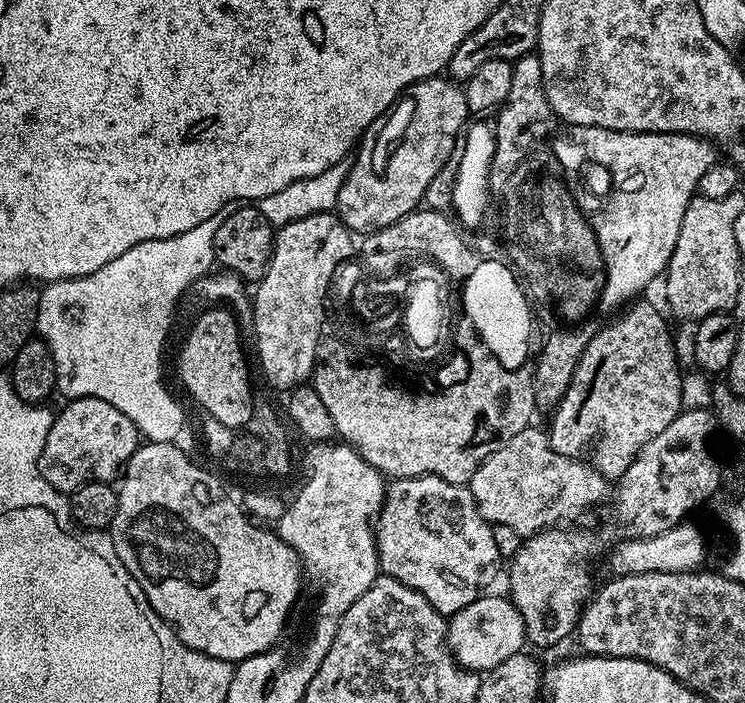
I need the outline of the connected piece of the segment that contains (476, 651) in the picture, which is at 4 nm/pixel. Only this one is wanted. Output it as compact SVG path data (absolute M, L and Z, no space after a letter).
M482 594L470 606L458 610L448 620L446 647L461 668L477 674L489 672L494 666L506 662L514 653L525 647L526 637L522 614L518 614L511 599Z

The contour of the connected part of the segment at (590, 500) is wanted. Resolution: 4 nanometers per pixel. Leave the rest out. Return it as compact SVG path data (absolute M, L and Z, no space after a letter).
M529 426L522 429L506 446L490 454L472 475L472 497L489 524L510 526L527 538L546 528L563 525L571 516L580 516L595 504L605 503L610 484L583 459L558 454L550 446L547 431Z

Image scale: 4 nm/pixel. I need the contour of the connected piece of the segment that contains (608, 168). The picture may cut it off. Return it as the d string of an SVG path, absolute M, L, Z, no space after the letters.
M579 126L569 127L567 131L565 136L557 135L551 141L550 150L560 162L563 175L567 177L568 189L576 203L589 213L596 212L590 216L590 223L604 260L602 304L620 310L635 301L643 293L640 291L667 269L668 258L674 254L676 232L682 226L684 208L690 206L694 193L699 189L700 176L706 174L711 164L717 163L718 156L709 141L694 136L629 134L609 128Z

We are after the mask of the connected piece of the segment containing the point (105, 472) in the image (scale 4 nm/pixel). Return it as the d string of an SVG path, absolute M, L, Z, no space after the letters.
M83 396L68 400L65 405L61 412L53 415L50 434L46 434L46 446L42 446L42 478L46 478L56 491L65 494L75 492L90 480L103 484L115 481L142 443L134 422L130 422L122 410L110 406L110 402L102 402L102 398Z

